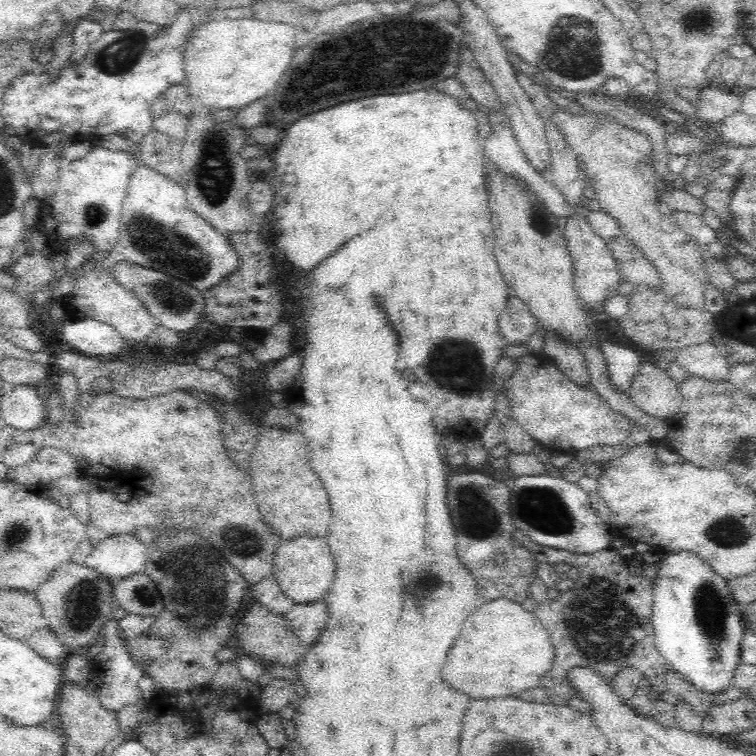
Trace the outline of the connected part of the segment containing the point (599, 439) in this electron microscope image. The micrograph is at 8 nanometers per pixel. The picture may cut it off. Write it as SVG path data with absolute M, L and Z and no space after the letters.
M543 352L521 356L516 361L516 372L505 381L511 418L552 455L573 455L588 447L618 446L626 441L632 422L613 411L592 386L572 382Z

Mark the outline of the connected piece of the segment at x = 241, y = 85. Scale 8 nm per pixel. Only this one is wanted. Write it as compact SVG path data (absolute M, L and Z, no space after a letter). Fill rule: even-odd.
M278 16L263 17L257 20L254 18L212 19L206 24L201 24L192 30L186 42L184 50L185 77L182 84L186 85L189 95L198 104L199 109L218 111L231 108L242 109L250 102L268 96L278 80L284 76L284 72L290 66L290 60L294 56L294 34L296 26L286 23Z

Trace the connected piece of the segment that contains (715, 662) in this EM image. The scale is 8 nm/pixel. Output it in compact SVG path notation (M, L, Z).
M692 551L662 552L662 558L657 565L656 577L652 579L654 599L651 612L657 649L666 659L670 670L680 674L696 690L720 697L723 690L733 686L734 672L740 660L740 640L744 632L748 631L747 618L731 596L725 578L712 571L708 563Z

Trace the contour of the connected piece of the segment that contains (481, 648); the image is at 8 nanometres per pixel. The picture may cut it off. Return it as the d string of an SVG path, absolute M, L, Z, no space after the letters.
M498 598L494 602L486 602L476 608L464 622L462 632L448 652L448 660L442 668L442 680L458 690L468 694L470 698L504 698L519 697L524 690L540 689L541 678L550 670L554 662L554 646L548 631L542 626L533 611L526 610L520 603Z

